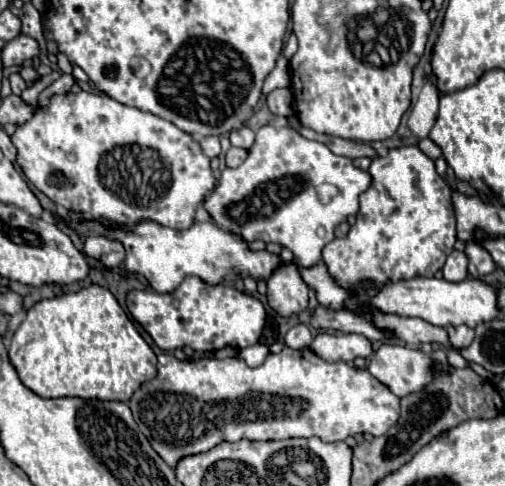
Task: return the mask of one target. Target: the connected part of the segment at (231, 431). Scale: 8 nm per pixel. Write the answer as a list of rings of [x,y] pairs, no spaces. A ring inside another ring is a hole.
[[[285,347],[281,353],[273,355],[269,353],[265,363],[259,367],[249,367],[241,357],[227,357],[227,359],[215,359],[215,357],[203,357],[203,359],[187,359],[181,361],[177,359],[173,353],[161,353],[159,355],[159,363],[157,363],[157,377],[151,381],[145,381],[135,395],[129,401],[129,407],[133,411],[135,423],[139,425],[139,431],[149,439],[151,447],[159,453],[159,457],[169,465],[175,467],[183,457],[187,455],[197,455],[197,453],[205,453],[209,449],[213,449],[215,445],[223,443],[223,441],[241,441],[241,439],[249,439],[249,441],[277,441],[277,439],[293,439],[293,437],[319,437],[321,441],[329,443],[329,441],[345,441],[349,435],[357,435],[357,433],[371,433],[371,435],[383,435],[385,431],[389,431],[389,427],[393,427],[399,419],[399,397],[393,395],[385,385],[381,385],[367,369],[357,369],[355,365],[349,365],[345,361],[335,361],[329,363],[325,359],[321,359],[319,355],[315,355],[311,349],[289,349]]]

